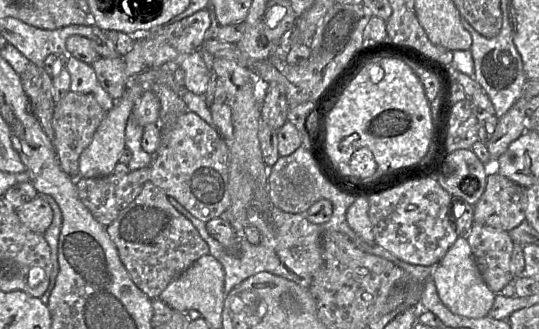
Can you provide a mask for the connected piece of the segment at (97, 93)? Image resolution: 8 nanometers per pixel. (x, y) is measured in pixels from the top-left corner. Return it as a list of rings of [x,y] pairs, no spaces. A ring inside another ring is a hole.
[[[70,54],[64,58],[64,64],[70,75],[70,91],[79,94],[92,95],[106,112],[114,107],[116,101],[101,86],[95,70],[90,64],[77,59]]]

